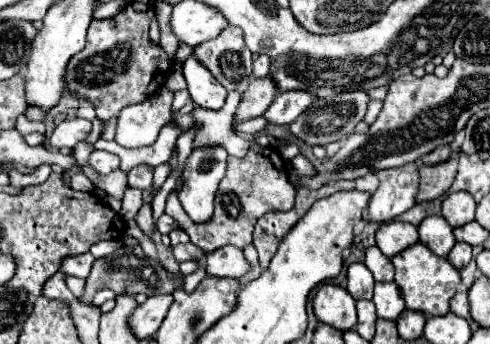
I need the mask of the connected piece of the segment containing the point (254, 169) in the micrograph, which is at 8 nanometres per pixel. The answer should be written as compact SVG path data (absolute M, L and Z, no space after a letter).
M251 140L251 148L245 158L231 156L229 170L221 180L215 196L215 212L207 224L197 224L189 220L175 190L167 196L165 214L169 214L175 222L179 222L179 226L189 234L195 246L203 248L205 252L213 252L227 244L233 244L237 248L247 246L251 242L255 222L265 212L289 210L293 206L293 200L295 200L295 186L289 182L289 172L285 168L283 158L277 154L277 168L275 168L271 158L267 156L267 148L257 144L257 140Z

